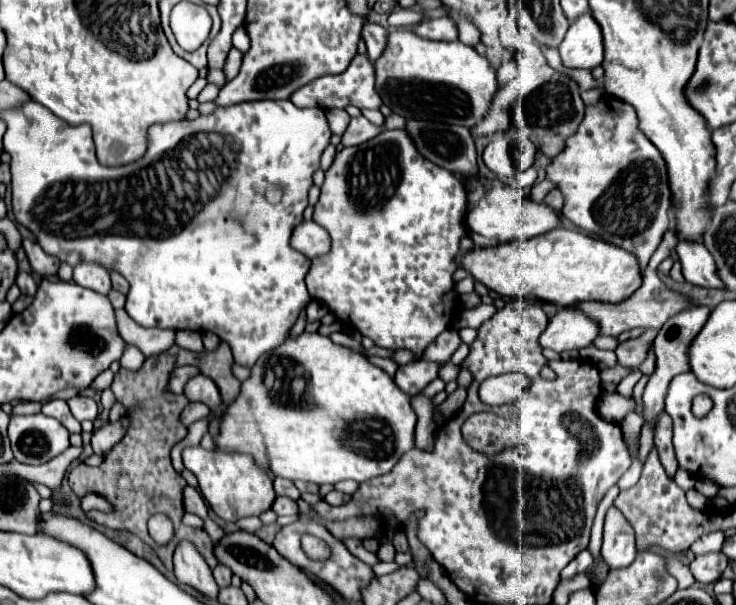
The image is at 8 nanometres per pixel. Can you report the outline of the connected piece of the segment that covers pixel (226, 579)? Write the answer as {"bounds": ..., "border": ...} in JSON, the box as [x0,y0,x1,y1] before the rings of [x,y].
{"bounds":[213,564,231,586],"border":[[[219,564],[215,570],[213,570],[213,578],[215,578],[215,582],[219,584],[219,586],[229,586],[231,584],[231,570],[227,568],[227,566],[223,566],[223,564]]]}

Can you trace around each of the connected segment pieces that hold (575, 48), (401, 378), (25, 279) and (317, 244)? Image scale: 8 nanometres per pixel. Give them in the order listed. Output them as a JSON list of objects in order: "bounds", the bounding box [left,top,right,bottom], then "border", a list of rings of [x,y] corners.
[{"bounds":[559,14,603,68],"border":[[[581,14],[567,30],[559,46],[563,64],[569,68],[595,68],[603,62],[603,34],[601,26],[589,14]]]},{"bounds":[395,360,443,396],"border":[[[415,360],[409,362],[405,366],[397,368],[395,374],[395,384],[409,396],[419,394],[431,380],[435,380],[439,376],[439,368],[443,364],[439,362],[429,362],[429,360]]]},{"bounds":[17,272,37,296],"border":[[[27,272],[17,274],[17,286],[19,286],[21,294],[27,294],[27,296],[35,296],[35,292],[37,292],[37,284],[31,278],[31,274],[27,274]]]},{"bounds":[291,222,331,258],"border":[[[303,222],[293,230],[291,246],[305,254],[307,258],[319,258],[325,256],[325,252],[331,250],[331,238],[325,228],[321,228],[317,222]]]}]

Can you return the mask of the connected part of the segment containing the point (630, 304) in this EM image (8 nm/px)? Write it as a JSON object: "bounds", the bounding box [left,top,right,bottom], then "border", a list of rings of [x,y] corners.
{"bounds":[573,228,691,336],"border":[[[673,228],[663,236],[657,252],[651,256],[649,264],[647,264],[647,270],[645,270],[645,278],[643,278],[643,284],[641,288],[629,296],[625,302],[617,302],[617,304],[609,304],[609,302],[577,302],[577,306],[573,308],[579,308],[583,314],[589,314],[589,318],[593,318],[599,326],[601,326],[601,334],[599,336],[619,336],[621,332],[625,330],[633,330],[637,326],[641,328],[655,328],[659,330],[671,316],[675,316],[679,310],[685,310],[687,306],[691,306],[685,296],[677,294],[677,292],[671,292],[657,276],[657,258],[669,258],[671,250],[677,246],[677,236],[673,232]]]}

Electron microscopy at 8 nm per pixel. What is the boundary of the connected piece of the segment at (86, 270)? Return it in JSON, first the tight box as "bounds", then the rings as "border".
{"bounds":[73,264,111,294],"border":[[[79,264],[79,266],[75,266],[73,280],[79,286],[89,288],[89,290],[99,292],[99,294],[109,294],[109,290],[111,290],[109,272],[103,266],[97,266],[97,264]]]}

